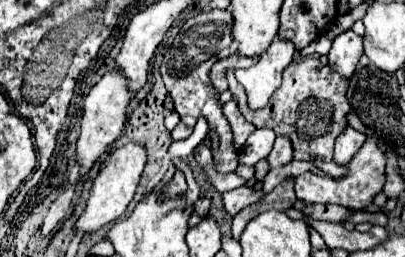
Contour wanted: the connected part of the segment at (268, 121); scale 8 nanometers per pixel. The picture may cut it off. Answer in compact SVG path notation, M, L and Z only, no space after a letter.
M303 58L301 62L291 62L282 74L281 86L273 93L269 104L259 110L251 110L247 105L245 90L235 80L235 70L227 70L229 90L237 99L240 113L251 120L257 128L271 128L277 134L287 134L293 142L293 158L297 160L331 160L333 158L333 142L347 126L345 114L349 112L347 102L347 80L323 66L317 58Z

